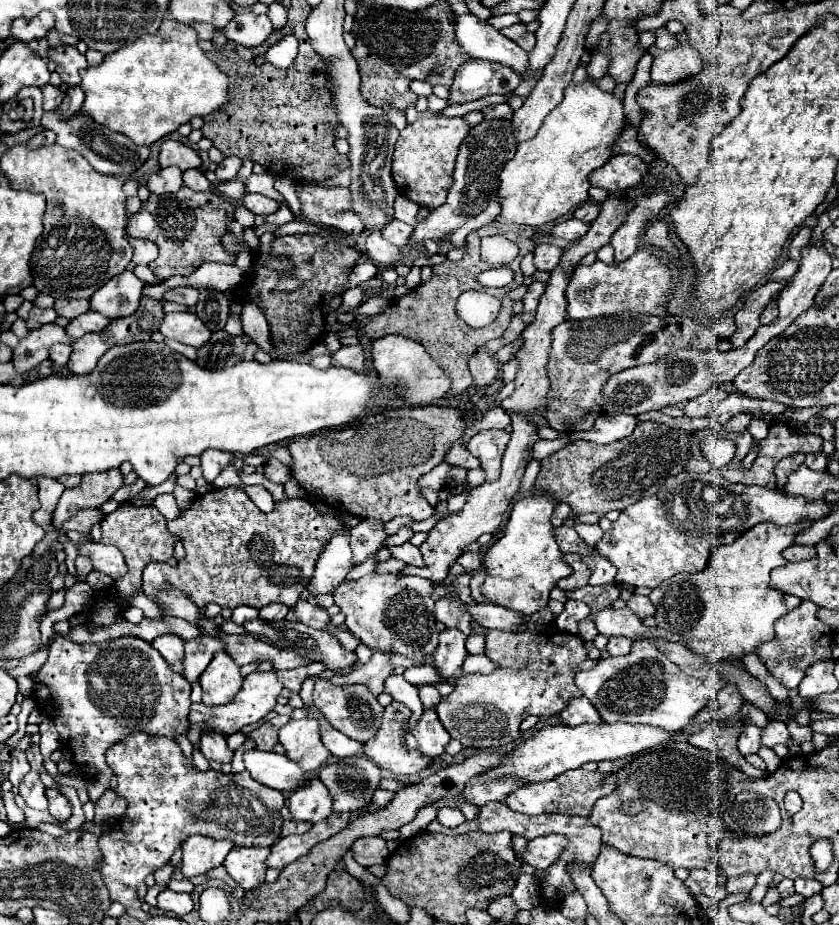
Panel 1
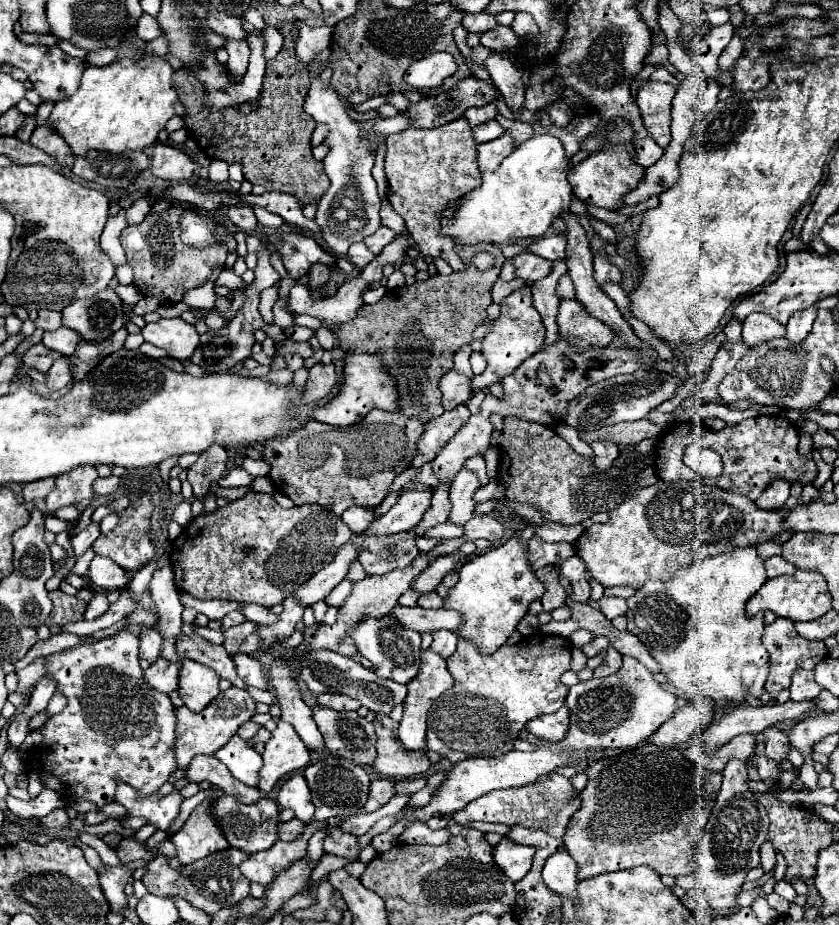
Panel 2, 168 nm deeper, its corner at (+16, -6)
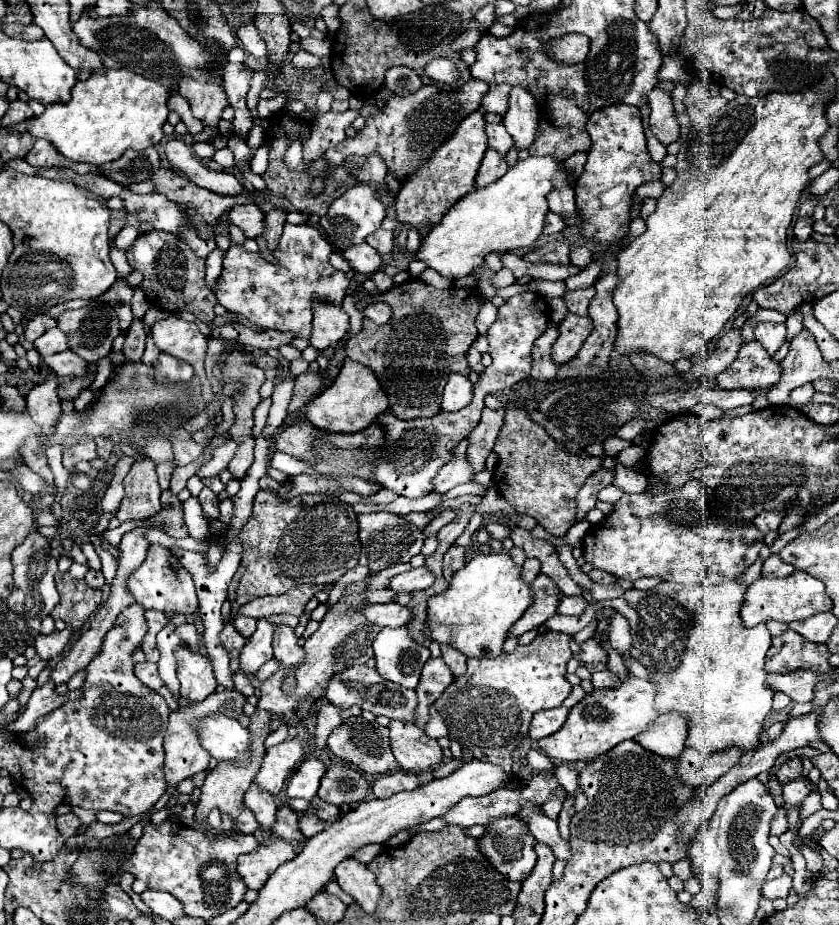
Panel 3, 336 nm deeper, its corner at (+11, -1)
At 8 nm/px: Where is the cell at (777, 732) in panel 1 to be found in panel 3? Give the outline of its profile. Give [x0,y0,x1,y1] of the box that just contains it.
[677,748,741,786]

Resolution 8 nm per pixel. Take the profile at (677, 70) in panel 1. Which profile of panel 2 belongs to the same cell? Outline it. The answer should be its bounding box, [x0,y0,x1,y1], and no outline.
[636,79,676,147]

